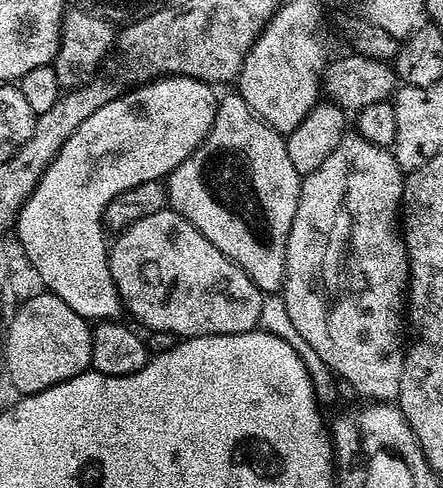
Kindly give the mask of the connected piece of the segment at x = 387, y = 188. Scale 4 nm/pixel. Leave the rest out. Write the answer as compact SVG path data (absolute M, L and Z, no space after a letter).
M346 135L326 155L326 159L314 171L301 180L298 195L298 211L294 211L294 223L290 227L290 239L286 243L286 275L284 276L284 313L292 329L316 352L316 357L328 369L333 369L339 380L354 385L361 398L372 403L392 403L400 396L400 380L406 352L406 294L408 292L408 249L402 232L402 202L406 173L396 162L391 148L383 149L359 135Z

